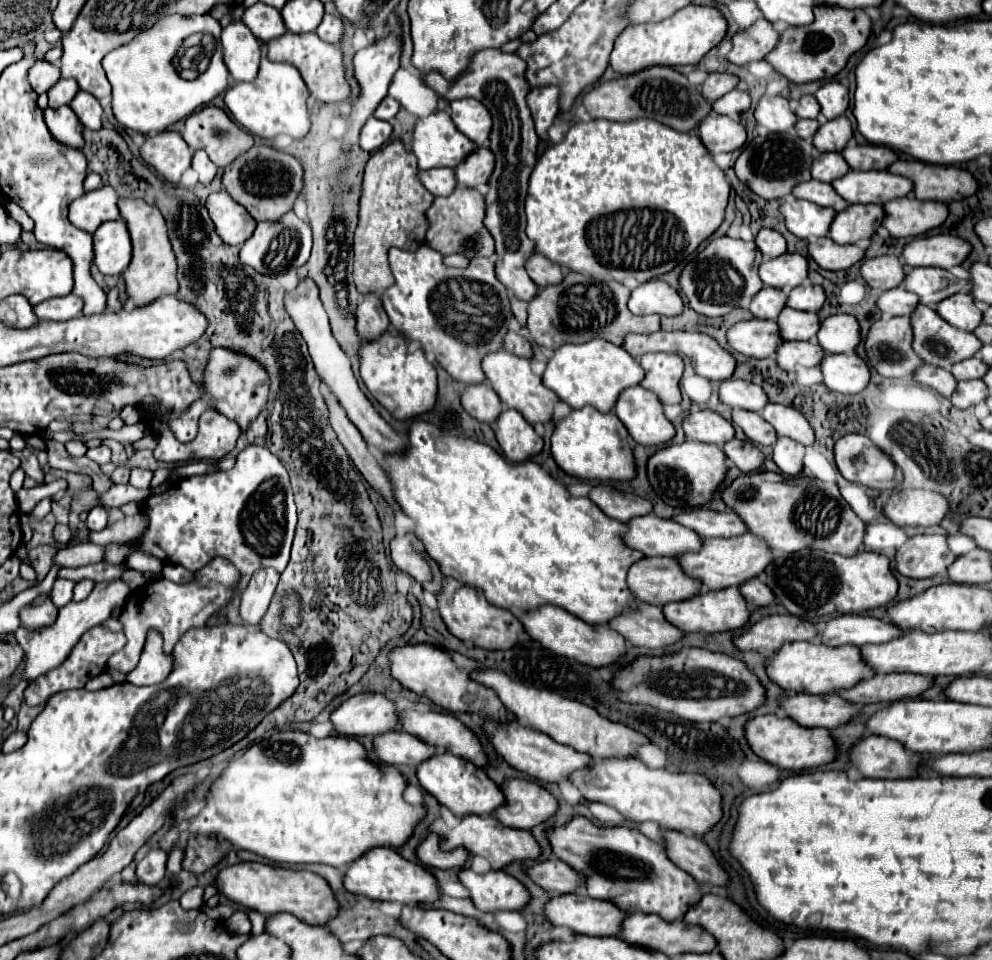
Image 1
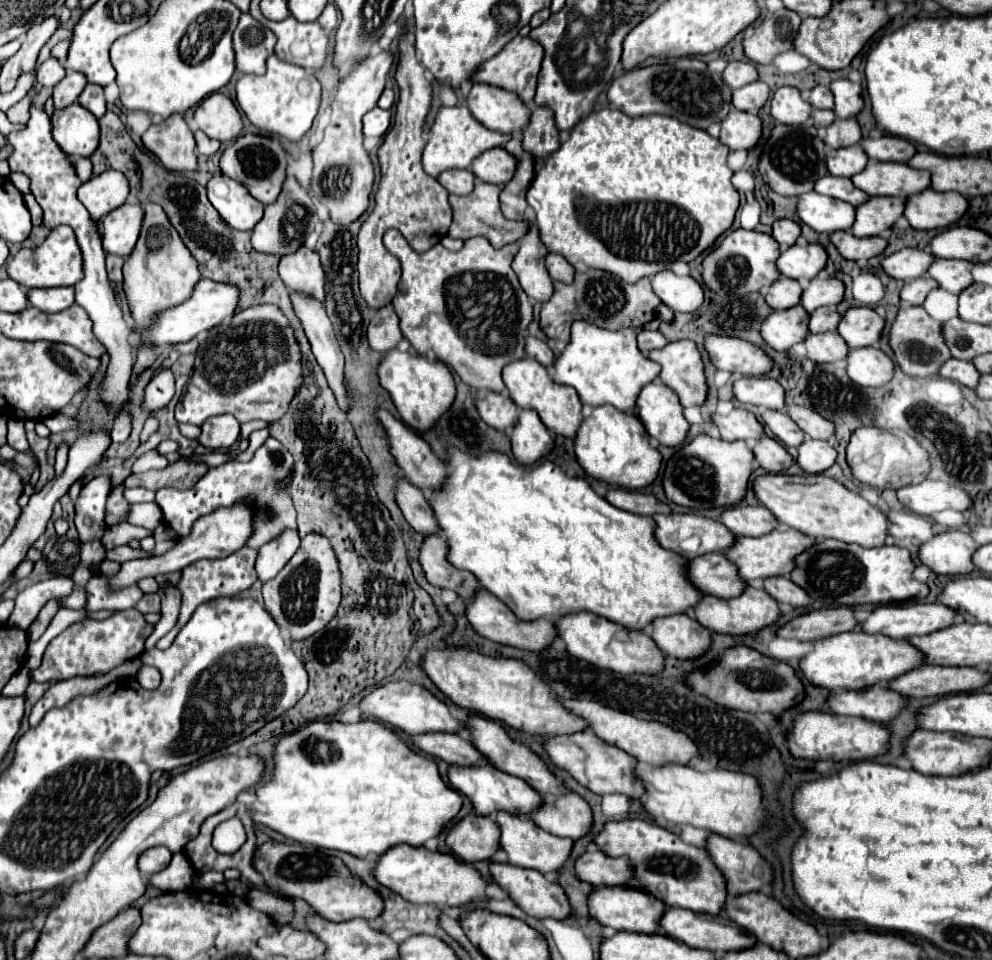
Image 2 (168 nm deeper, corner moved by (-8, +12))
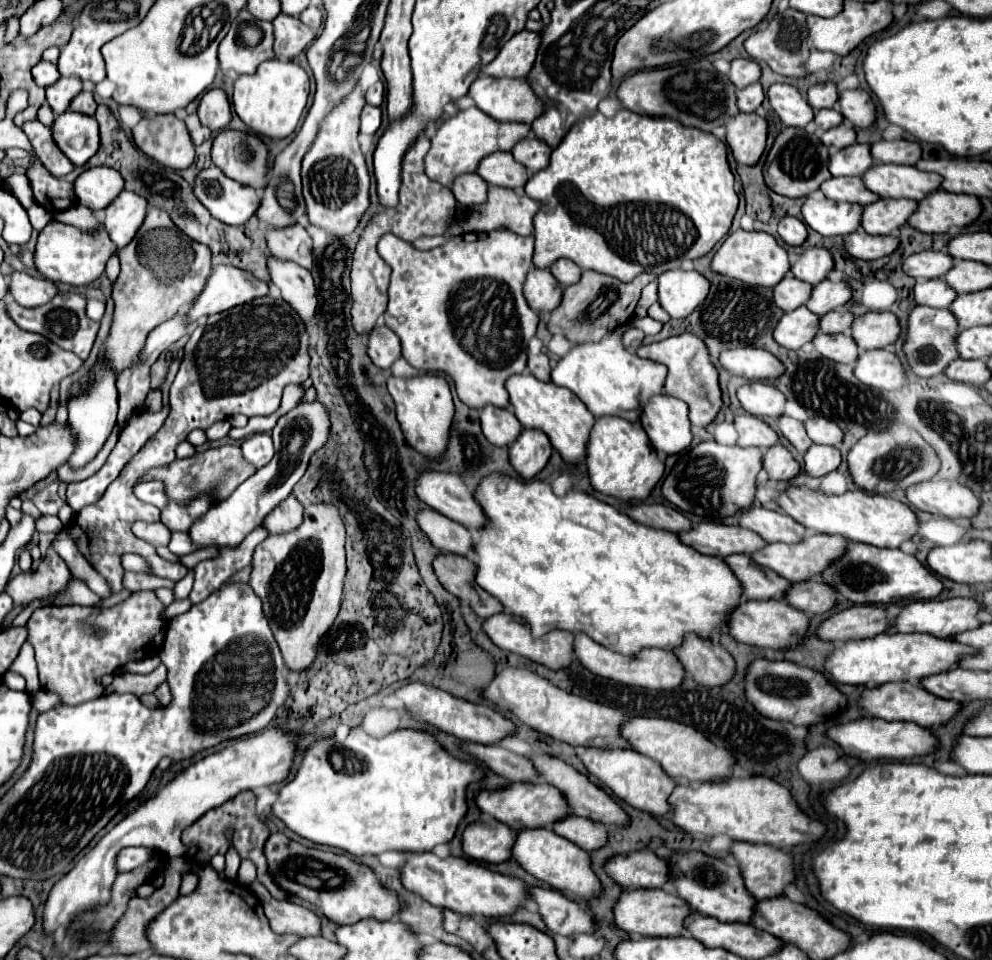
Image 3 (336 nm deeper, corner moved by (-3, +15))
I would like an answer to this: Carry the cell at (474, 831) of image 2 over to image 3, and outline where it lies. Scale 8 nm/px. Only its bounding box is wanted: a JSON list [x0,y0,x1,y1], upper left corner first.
[463,820,517,864]

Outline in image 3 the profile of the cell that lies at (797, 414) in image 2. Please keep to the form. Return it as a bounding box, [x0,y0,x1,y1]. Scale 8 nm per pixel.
[805,416,843,446]

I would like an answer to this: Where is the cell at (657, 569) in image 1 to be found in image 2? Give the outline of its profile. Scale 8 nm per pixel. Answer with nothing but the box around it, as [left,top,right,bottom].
[688,553,748,599]

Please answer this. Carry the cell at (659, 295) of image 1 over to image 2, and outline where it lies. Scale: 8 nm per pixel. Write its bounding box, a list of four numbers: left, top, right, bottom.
[652,271,704,313]

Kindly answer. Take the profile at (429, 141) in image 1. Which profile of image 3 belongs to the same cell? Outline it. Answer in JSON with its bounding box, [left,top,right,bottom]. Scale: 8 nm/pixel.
[425,95,531,186]

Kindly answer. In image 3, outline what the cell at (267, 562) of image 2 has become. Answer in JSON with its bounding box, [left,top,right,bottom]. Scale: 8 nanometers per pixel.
[263,496,303,536]

